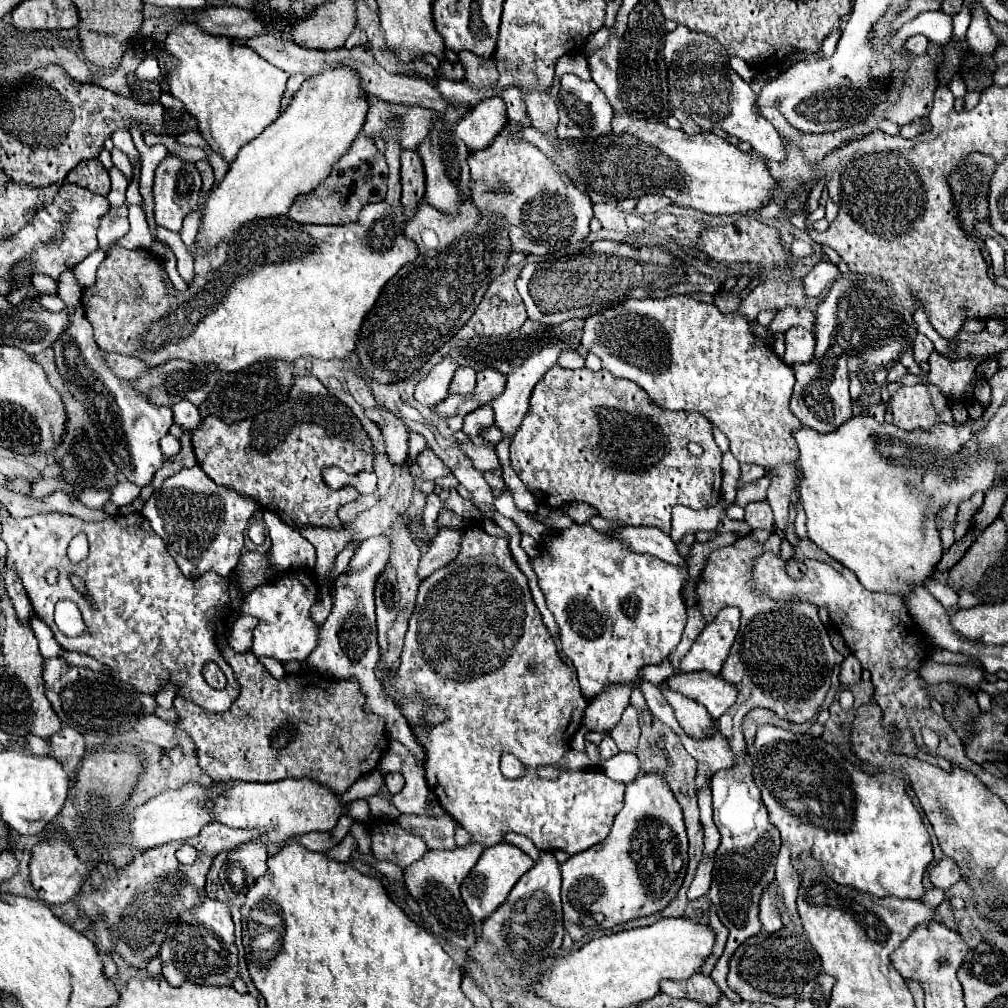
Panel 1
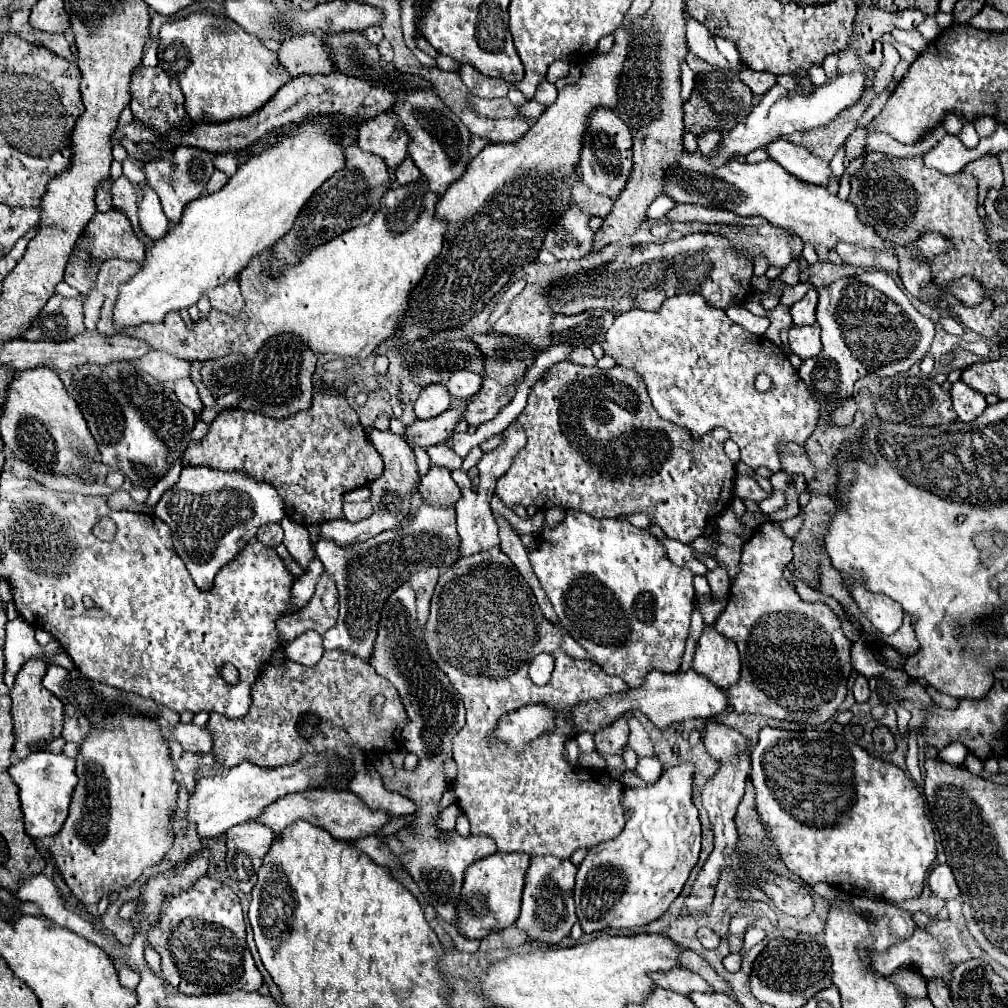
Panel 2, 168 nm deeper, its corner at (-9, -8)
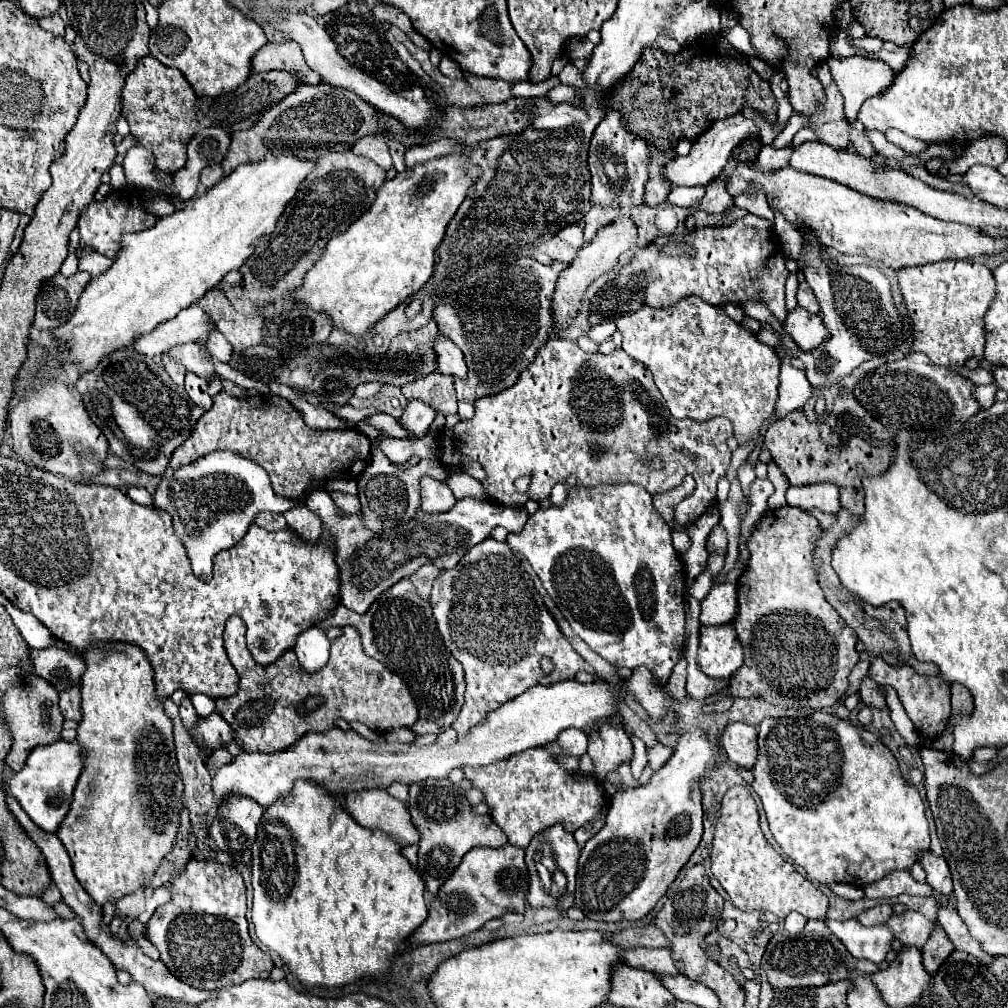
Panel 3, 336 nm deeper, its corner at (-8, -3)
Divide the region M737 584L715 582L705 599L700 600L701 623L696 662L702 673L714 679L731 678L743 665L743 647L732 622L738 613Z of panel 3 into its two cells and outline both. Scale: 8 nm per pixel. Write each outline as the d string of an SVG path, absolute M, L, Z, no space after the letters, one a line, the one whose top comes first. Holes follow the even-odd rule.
M715 582L705 599L700 600L701 626L732 623L738 613L737 584Z
M732 623L701 626L696 662L714 679L731 678L743 665L743 647Z

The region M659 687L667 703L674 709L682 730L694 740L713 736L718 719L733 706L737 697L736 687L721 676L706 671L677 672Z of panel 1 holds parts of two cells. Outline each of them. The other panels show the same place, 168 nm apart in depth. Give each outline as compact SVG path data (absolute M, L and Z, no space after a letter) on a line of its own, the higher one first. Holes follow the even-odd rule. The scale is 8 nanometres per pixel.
M706 671L677 672L667 678L664 685L698 702L716 721L733 706L737 697L736 687L721 676Z
M659 684L667 703L674 709L675 718L687 736L694 740L704 740L713 736L717 729L717 721L710 716L706 708L691 698L669 690L666 685Z

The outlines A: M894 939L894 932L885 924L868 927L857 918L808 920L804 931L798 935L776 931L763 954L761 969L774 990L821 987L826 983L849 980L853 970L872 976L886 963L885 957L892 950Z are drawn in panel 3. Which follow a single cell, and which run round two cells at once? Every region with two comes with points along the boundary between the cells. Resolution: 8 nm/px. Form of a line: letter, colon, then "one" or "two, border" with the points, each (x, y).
A: two, border (824, 920), (825, 926), (856, 958), (866, 958), (880, 966)

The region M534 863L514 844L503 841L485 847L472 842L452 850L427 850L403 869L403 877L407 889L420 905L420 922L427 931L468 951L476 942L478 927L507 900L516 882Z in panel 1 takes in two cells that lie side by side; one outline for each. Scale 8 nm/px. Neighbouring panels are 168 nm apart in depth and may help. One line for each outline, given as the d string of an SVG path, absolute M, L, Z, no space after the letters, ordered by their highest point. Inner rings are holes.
M505 841L496 843L495 846L484 847L478 862L468 872L466 878L462 879L460 885L461 898L476 926L484 923L507 900L516 882L534 863L534 860L518 846Z
M472 842L452 850L429 849L420 859L403 869L405 885L422 910L421 924L433 935L442 937L443 940L456 944L465 951L476 942L476 932L479 928L474 924L461 898L460 885L462 879L466 878L478 862L484 847L478 842Z

